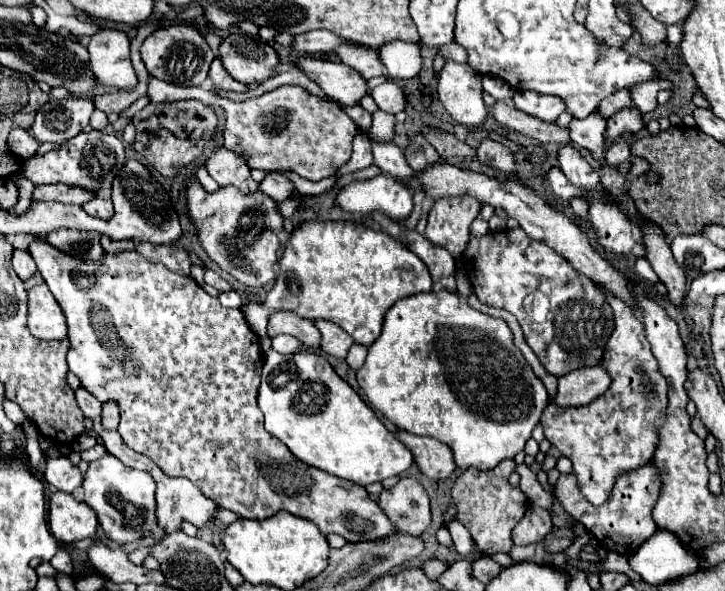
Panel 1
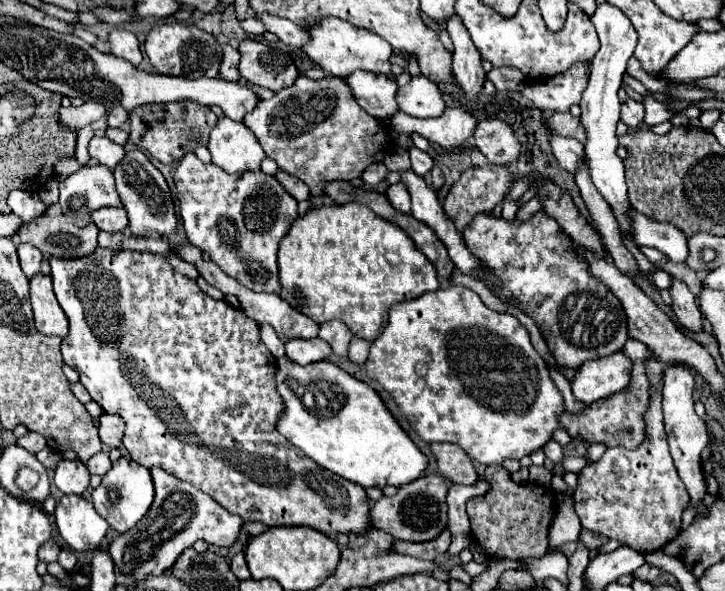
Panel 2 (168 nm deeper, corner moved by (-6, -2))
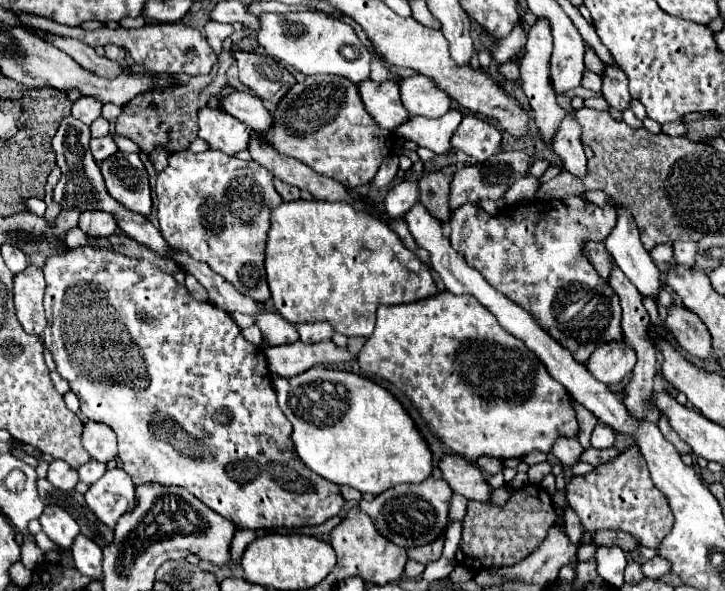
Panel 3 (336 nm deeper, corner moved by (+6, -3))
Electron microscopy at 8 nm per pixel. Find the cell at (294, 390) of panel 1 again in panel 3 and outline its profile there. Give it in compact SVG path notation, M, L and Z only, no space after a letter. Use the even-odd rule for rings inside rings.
M312 368L296 378L276 378L274 376L274 390L278 394L280 410L292 422L292 442L300 460L320 474L322 478L334 484L346 484L360 492L382 494L384 490L404 484L404 482L422 482L432 472L432 452L428 450L424 438L414 428L412 418L406 414L402 404L382 386L376 382L352 374L352 372L338 372L328 368Z

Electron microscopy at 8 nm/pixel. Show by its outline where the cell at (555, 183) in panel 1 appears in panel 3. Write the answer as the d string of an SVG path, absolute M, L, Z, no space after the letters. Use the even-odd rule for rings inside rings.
M672 242L674 250L674 264L682 266L694 266L694 256L696 256L696 242Z

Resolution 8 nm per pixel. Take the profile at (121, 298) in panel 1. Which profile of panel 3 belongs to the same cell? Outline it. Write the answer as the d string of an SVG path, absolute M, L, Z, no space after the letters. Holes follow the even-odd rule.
M82 246L68 250L66 254L56 254L46 258L44 266L46 278L46 294L44 294L44 308L46 318L52 330L52 344L46 346L56 362L56 370L62 378L68 380L70 390L80 398L80 412L88 420L98 420L108 424L116 438L118 438L118 458L126 474L132 476L134 484L144 482L158 482L164 486L182 486L190 494L194 494L200 502L208 508L218 512L220 516L228 518L238 530L258 530L258 528L276 528L276 530L300 530L306 526L320 526L326 520L338 516L344 506L344 498L340 494L340 486L334 482L324 482L318 474L312 474L304 462L300 462L298 454L290 442L290 428L292 424L282 414L276 402L276 392L272 388L272 374L268 374L268 362L264 358L264 350L252 346L240 332L234 318L224 312L216 310L210 302L198 302L184 284L178 284L170 274L162 272L158 266L152 266L146 260L128 258L124 254L106 250L106 248L92 248Z

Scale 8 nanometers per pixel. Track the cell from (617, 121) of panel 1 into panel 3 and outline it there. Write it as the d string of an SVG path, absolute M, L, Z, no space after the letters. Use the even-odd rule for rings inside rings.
M606 68L602 96L618 112L624 112L630 108L632 96L628 92L628 78L620 68Z

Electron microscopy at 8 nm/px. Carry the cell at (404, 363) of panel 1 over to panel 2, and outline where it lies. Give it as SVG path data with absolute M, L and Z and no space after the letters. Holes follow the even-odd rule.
M460 285L392 305L386 329L370 347L366 371L392 393L422 439L456 443L482 465L522 459L542 449L560 427L558 419L564 411L564 397L554 385L546 361L532 347L526 327L510 313L492 311L474 291Z

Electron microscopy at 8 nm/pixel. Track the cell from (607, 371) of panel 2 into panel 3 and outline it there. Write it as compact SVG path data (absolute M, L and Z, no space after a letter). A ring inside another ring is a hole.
M618 340L598 346L596 354L592 354L592 358L586 362L586 368L596 380L612 386L618 384L624 376L628 376L634 364L636 364L634 350L630 350L622 340Z

